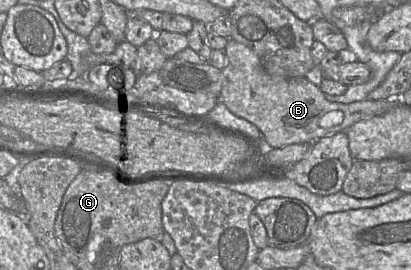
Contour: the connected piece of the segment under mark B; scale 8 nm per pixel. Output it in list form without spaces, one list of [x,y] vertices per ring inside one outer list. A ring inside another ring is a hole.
[[[229,38],[225,52],[226,65],[221,70],[222,88],[218,100],[233,114],[254,124],[271,148],[313,143],[345,132],[359,121],[385,114],[395,103],[395,100],[368,99],[349,104],[329,102],[319,86],[306,77],[283,78],[267,73],[255,52],[244,44]]]

